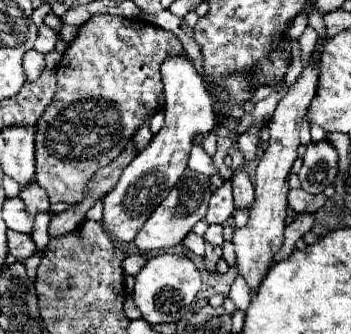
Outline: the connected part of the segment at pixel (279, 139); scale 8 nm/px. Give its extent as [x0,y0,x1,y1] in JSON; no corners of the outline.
[233,49,319,295]

